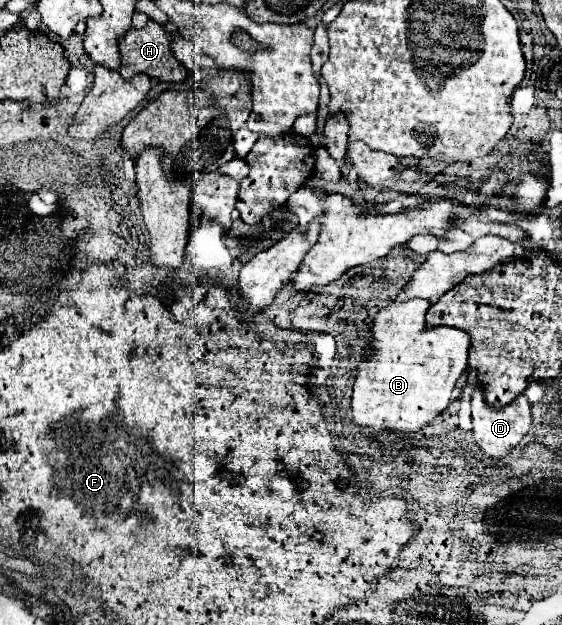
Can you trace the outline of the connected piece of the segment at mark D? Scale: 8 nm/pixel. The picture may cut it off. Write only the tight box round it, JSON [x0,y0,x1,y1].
[472,382,532,460]

